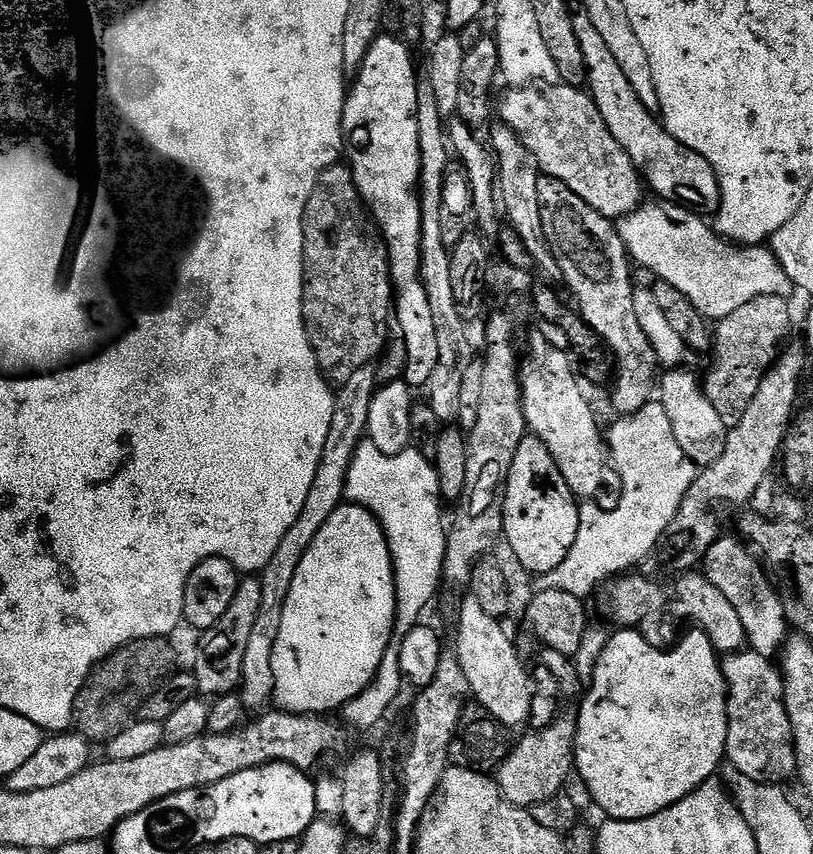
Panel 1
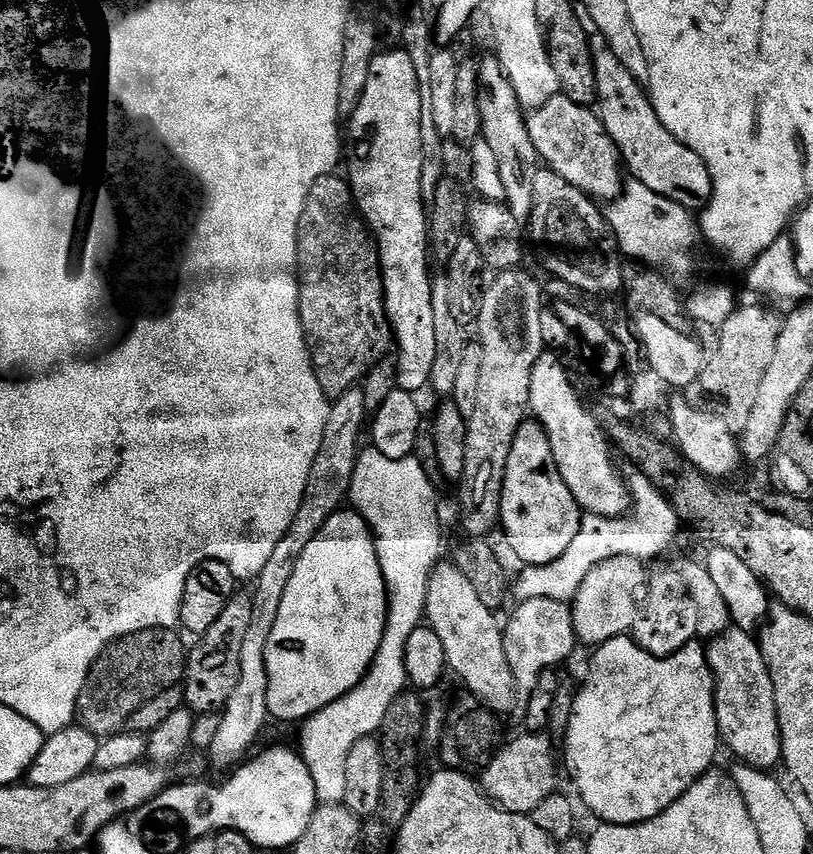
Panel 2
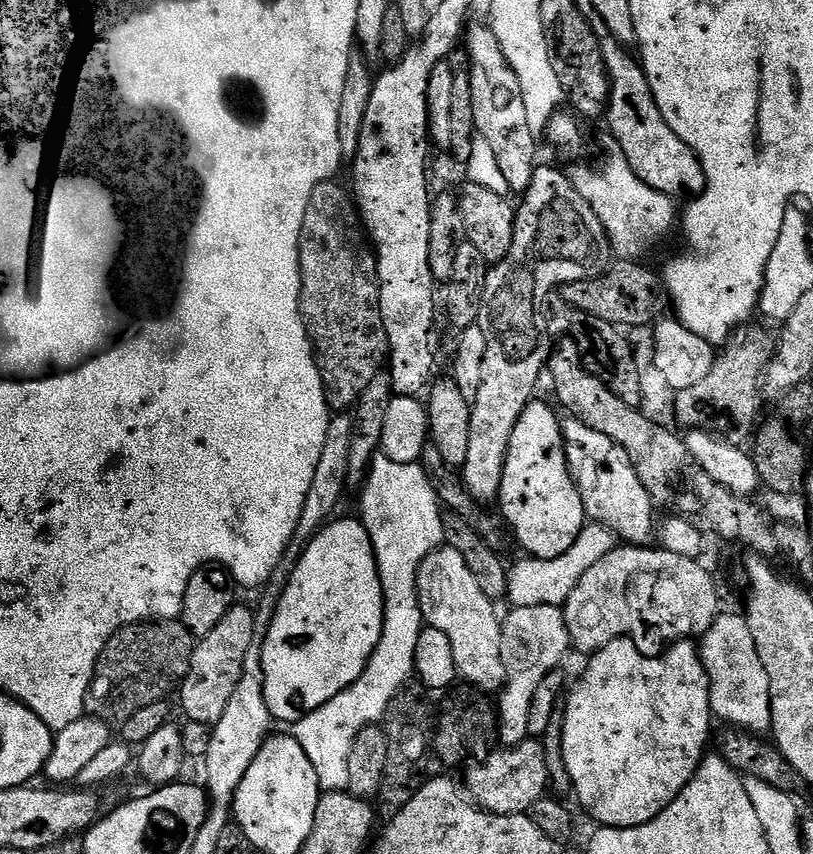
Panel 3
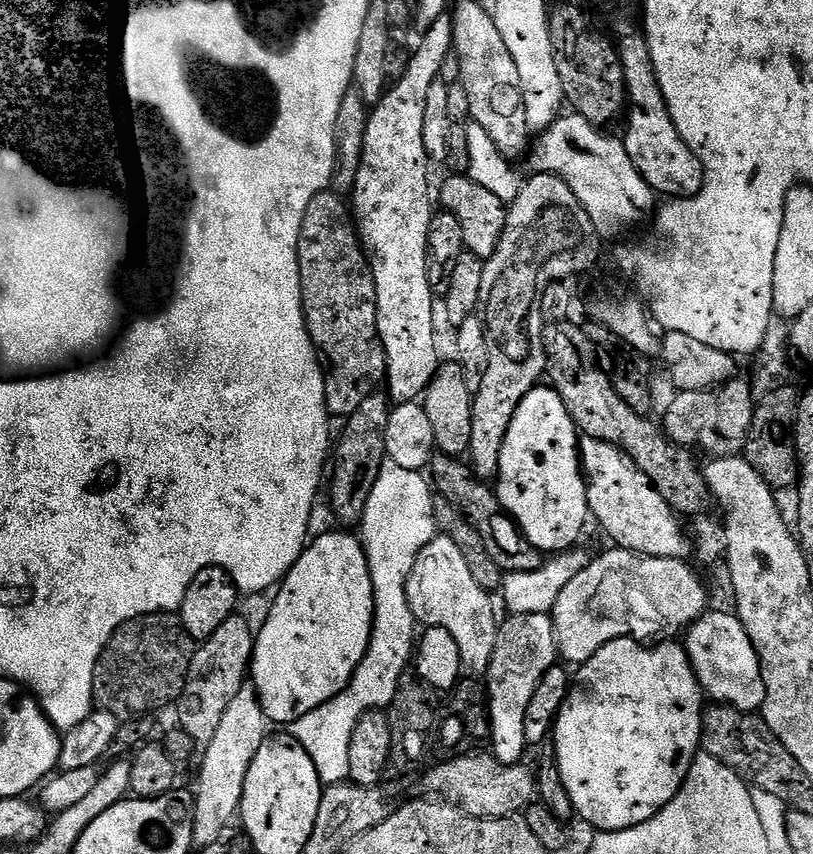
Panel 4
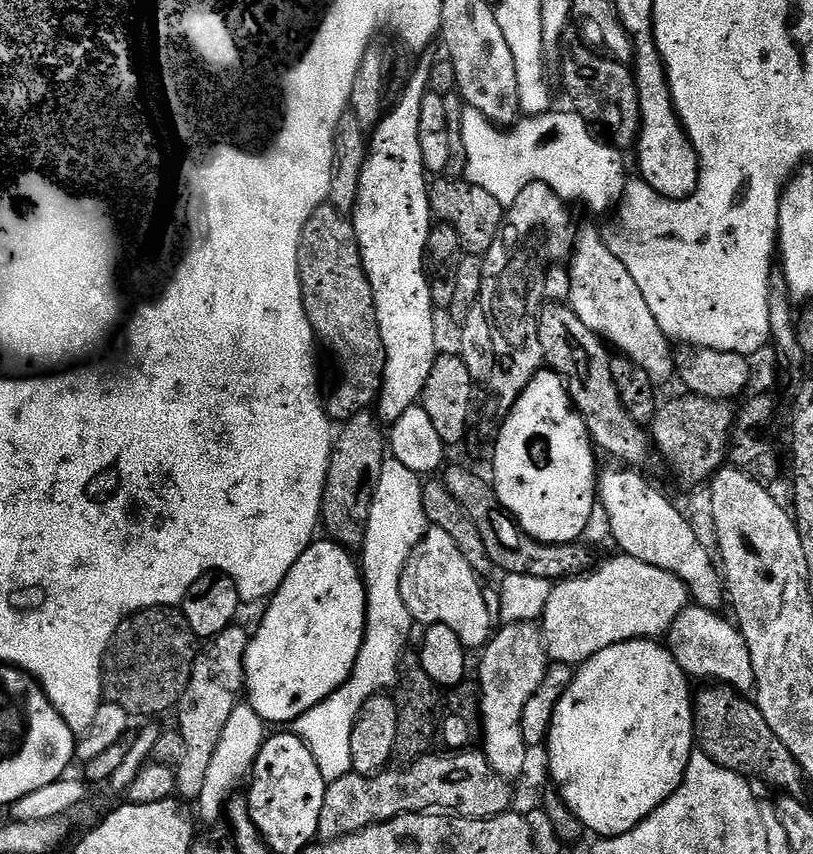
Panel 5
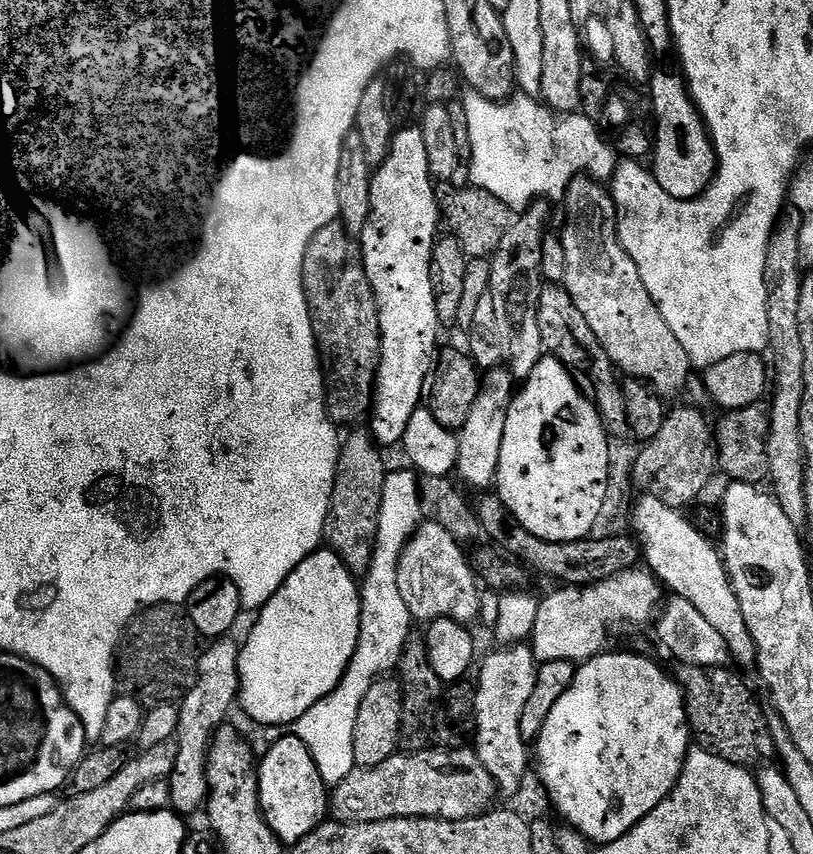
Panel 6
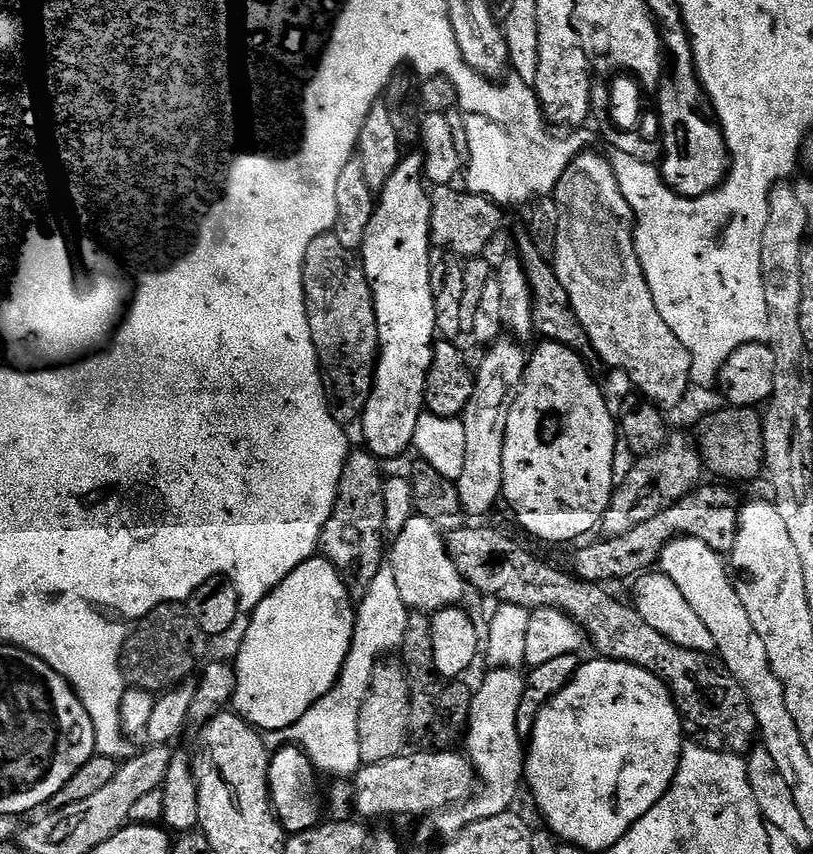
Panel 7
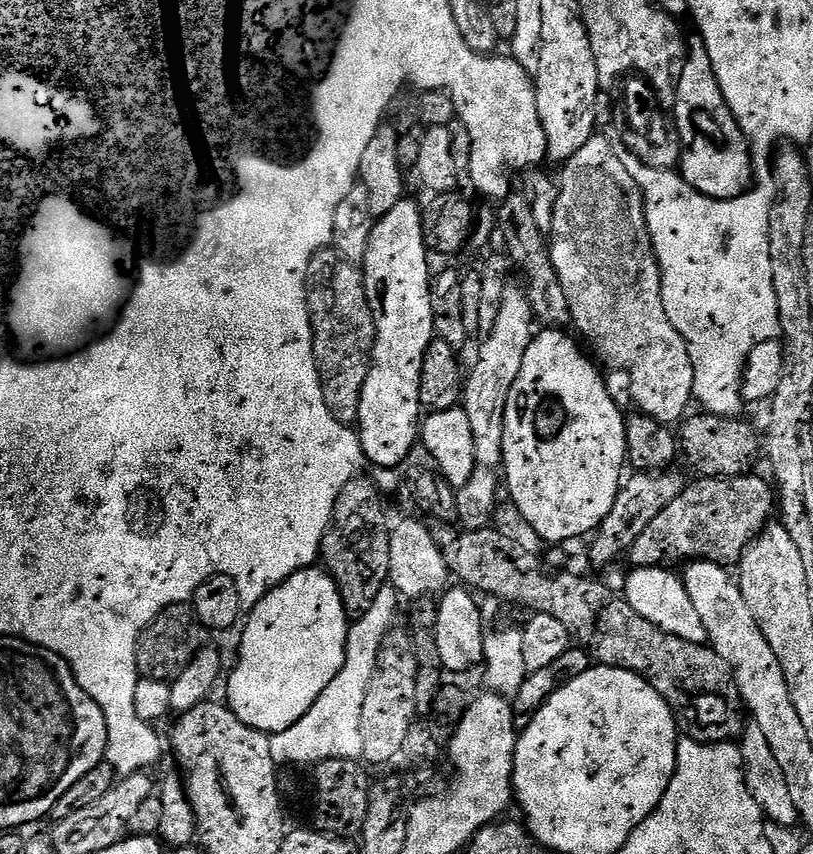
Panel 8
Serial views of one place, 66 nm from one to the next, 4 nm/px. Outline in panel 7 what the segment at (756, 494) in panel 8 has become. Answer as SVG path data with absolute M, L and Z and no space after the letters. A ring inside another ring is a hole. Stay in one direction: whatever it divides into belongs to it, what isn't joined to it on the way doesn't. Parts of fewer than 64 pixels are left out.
M716 484L710 485L709 488L693 487L681 500L674 501L654 518L634 526L634 530L621 536L600 538L597 544L588 544L585 548L578 549L573 554L570 565L576 579L604 586L609 583L607 580L631 581L633 578L639 578L657 567L660 551L664 549L665 544L681 536L698 538L698 542L706 542L706 546L710 546L710 550L715 552L731 553L736 541L742 504L741 501L736 501L735 494L728 489L731 487Z

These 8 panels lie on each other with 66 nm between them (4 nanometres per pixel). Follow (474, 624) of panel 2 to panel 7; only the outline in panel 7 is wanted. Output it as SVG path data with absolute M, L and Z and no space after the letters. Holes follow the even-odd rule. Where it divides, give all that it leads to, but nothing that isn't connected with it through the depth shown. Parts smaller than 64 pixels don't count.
M413 514L394 538L396 541L390 544L390 565L405 606L417 612L435 614L443 608L459 605L466 585L450 558L445 533L434 526L430 518Z

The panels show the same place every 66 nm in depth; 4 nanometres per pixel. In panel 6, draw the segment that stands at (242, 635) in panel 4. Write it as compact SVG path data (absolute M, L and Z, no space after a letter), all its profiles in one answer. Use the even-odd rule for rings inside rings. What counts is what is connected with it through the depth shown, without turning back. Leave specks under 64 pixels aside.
M232 638L212 642L203 649L198 662L194 686L185 693L178 707L180 717L174 739L178 742L178 758L168 775L170 786L171 811L181 817L189 818L196 811L203 809L208 802L208 751L212 738L218 729L225 727L228 715L238 704L240 695L240 661L241 645L235 644Z

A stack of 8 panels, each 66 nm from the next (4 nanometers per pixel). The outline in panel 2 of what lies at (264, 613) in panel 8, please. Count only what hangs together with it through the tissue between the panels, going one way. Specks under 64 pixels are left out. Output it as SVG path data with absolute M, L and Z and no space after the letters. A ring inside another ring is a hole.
M346 511L335 512L306 546L282 597L278 620L265 650L266 673L269 675L266 702L273 721L303 722L354 690L374 662L378 646L382 646L388 617L388 587L379 565L375 538L357 511Z

